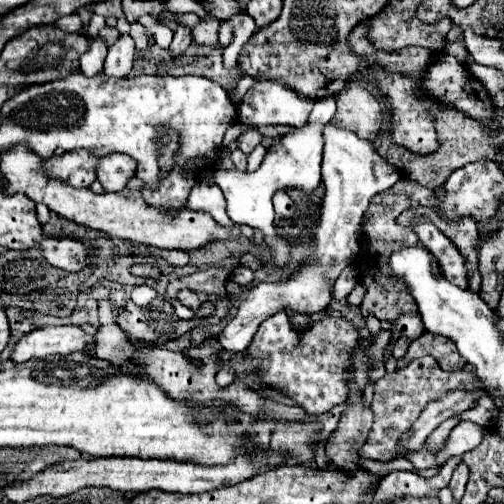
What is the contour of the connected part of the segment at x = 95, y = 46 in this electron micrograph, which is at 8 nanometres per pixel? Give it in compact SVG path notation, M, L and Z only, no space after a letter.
M92 39L92 47L80 57L80 73L86 77L94 77L102 73L106 53L108 49L106 49L104 39Z

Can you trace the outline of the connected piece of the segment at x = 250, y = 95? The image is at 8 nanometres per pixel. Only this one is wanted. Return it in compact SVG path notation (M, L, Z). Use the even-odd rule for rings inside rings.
M256 81L254 87L250 87L240 103L238 109L238 121L252 127L264 127L264 125L290 125L290 127L304 127L308 123L308 115L312 111L314 101L300 97L298 93L290 91L286 85L276 81Z

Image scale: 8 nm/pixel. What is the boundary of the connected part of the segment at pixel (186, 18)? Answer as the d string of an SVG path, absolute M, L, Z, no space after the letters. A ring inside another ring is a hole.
M164 11L162 15L164 17L174 17L174 19L176 19L176 21L178 21L179 23L186 24L190 27L193 27L194 25L200 23L200 18L194 13L172 14L169 11Z

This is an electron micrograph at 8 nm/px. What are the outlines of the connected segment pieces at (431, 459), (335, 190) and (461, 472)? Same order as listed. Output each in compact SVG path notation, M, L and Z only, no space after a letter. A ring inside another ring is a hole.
M424 445L420 451L410 453L410 455L406 455L406 457L408 457L408 459L414 463L416 471L426 471L426 469L436 467L436 453L428 453L426 445Z
M332 123L324 127L324 161L322 161L322 181L324 181L324 199L322 199L322 217L316 229L316 245L310 259L298 269L298 273L284 283L260 283L246 293L244 301L238 305L236 317L224 327L218 341L226 351L244 353L260 323L274 313L292 307L298 313L314 315L324 311L332 299L330 291L340 271L350 265L358 255L358 233L362 215L368 209L370 199L384 189L390 189L402 173L386 165L384 157L378 157L372 141L360 139L348 129L336 129Z
M463 462L454 469L454 475L452 475L452 479L450 479L450 489L452 489L452 493L454 493L454 497L456 499L460 499L465 493L466 484L469 480L469 468Z

